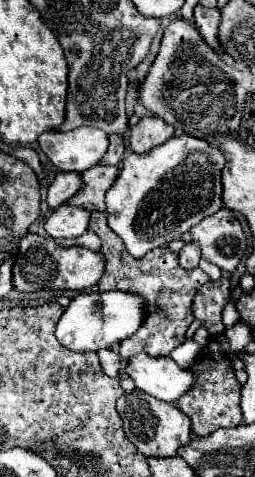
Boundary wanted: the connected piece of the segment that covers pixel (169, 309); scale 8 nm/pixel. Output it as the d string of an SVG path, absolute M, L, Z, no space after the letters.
M92 212L88 230L96 232L98 238L102 240L100 254L106 258L106 272L102 274L102 278L98 282L98 290L102 290L102 292L126 290L126 292L136 294L146 300L144 322L138 328L138 332L134 332L132 336L128 336L126 340L120 342L120 356L132 358L140 352L154 356L154 358L168 356L176 346L180 346L186 340L184 334L190 328L190 324L194 322L192 300L194 300L198 288L202 288L208 282L208 274L204 274L200 268L192 268L192 270L180 268L178 254L168 248L156 248L156 250L148 252L148 256L144 256L144 260L132 260L132 256L128 256L128 252L124 248L124 242L114 232L110 232L110 228L106 224L106 212Z

